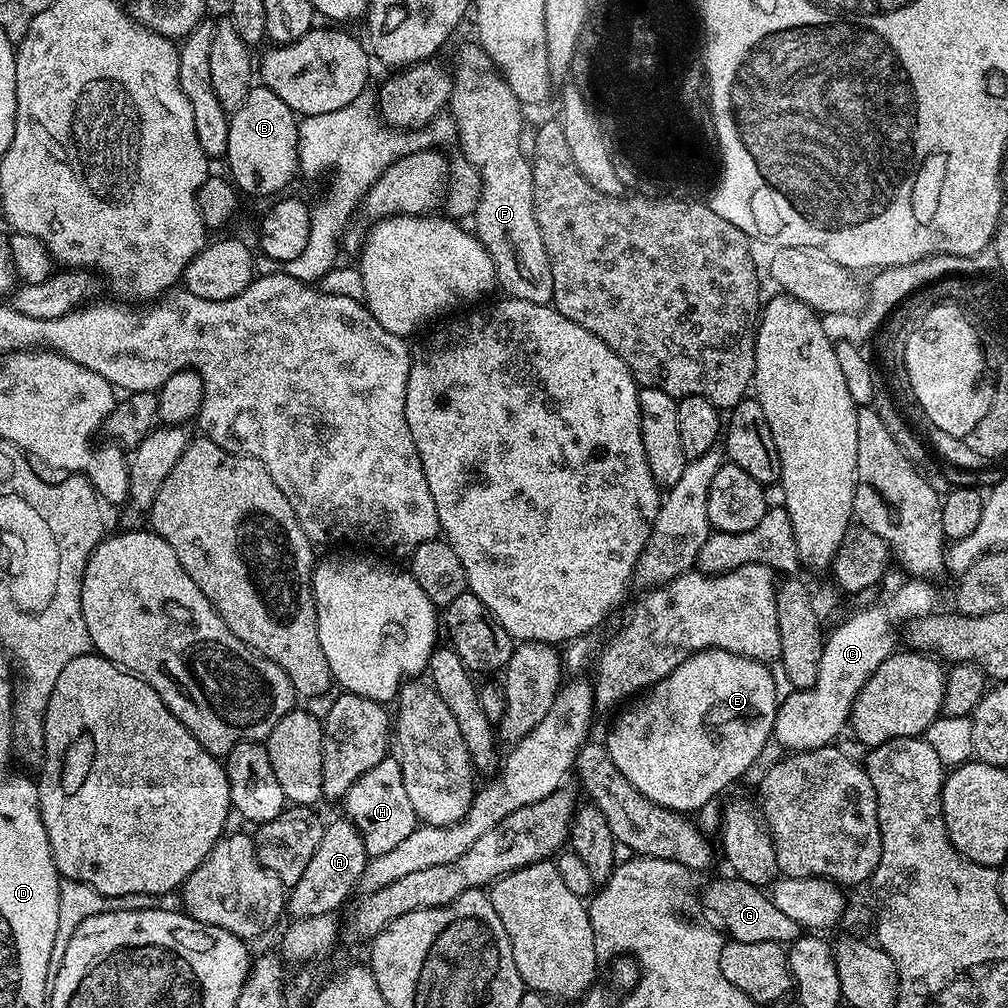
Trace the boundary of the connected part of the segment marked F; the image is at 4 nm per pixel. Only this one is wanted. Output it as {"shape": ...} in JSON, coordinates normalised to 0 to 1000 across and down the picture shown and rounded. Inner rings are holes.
{"shape":[[[475,43],[468,45],[460,52],[460,60],[464,63],[456,63],[447,68],[448,98],[446,114],[451,120],[454,144],[460,150],[463,162],[472,167],[479,179],[476,198],[470,211],[472,226],[470,233],[478,240],[478,244],[486,252],[492,269],[492,281],[501,286],[503,293],[509,298],[534,300],[542,302],[548,296],[548,273],[546,260],[542,256],[542,244],[538,244],[538,232],[534,228],[534,220],[530,216],[530,188],[528,188],[528,165],[522,154],[522,147],[516,144],[520,135],[520,115],[516,98],[506,89],[506,85],[497,75],[492,63],[482,54]]]}

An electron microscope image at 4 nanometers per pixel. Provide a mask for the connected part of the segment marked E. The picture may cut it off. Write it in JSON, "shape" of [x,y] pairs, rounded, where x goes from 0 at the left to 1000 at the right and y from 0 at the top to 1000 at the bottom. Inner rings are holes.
{"shape":[[[701,643],[695,647],[689,647],[688,651],[681,653],[681,657],[677,657],[671,662],[662,673],[655,675],[642,684],[641,689],[635,693],[630,695],[632,698],[624,706],[619,706],[612,712],[611,719],[603,726],[601,741],[609,760],[613,760],[613,764],[617,764],[617,768],[621,768],[621,776],[625,776],[625,780],[629,780],[629,784],[633,784],[641,792],[645,792],[645,796],[663,802],[667,806],[688,808],[687,806],[692,805],[693,802],[700,801],[713,786],[720,785],[729,774],[736,773],[745,764],[746,757],[757,748],[758,741],[761,740],[762,736],[764,738],[767,733],[767,722],[772,699],[767,664],[761,658],[745,655],[715,643]]]}

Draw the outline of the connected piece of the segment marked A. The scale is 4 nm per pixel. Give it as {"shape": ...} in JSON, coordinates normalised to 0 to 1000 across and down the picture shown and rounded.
{"shape":[[[336,813],[322,820],[319,835],[315,835],[315,843],[312,843],[312,851],[308,851],[308,859],[304,859],[300,871],[296,871],[296,875],[289,878],[285,886],[284,905],[291,914],[310,912],[315,908],[330,908],[332,901],[339,900],[341,892],[349,884],[354,884],[367,850],[348,813]]]}

